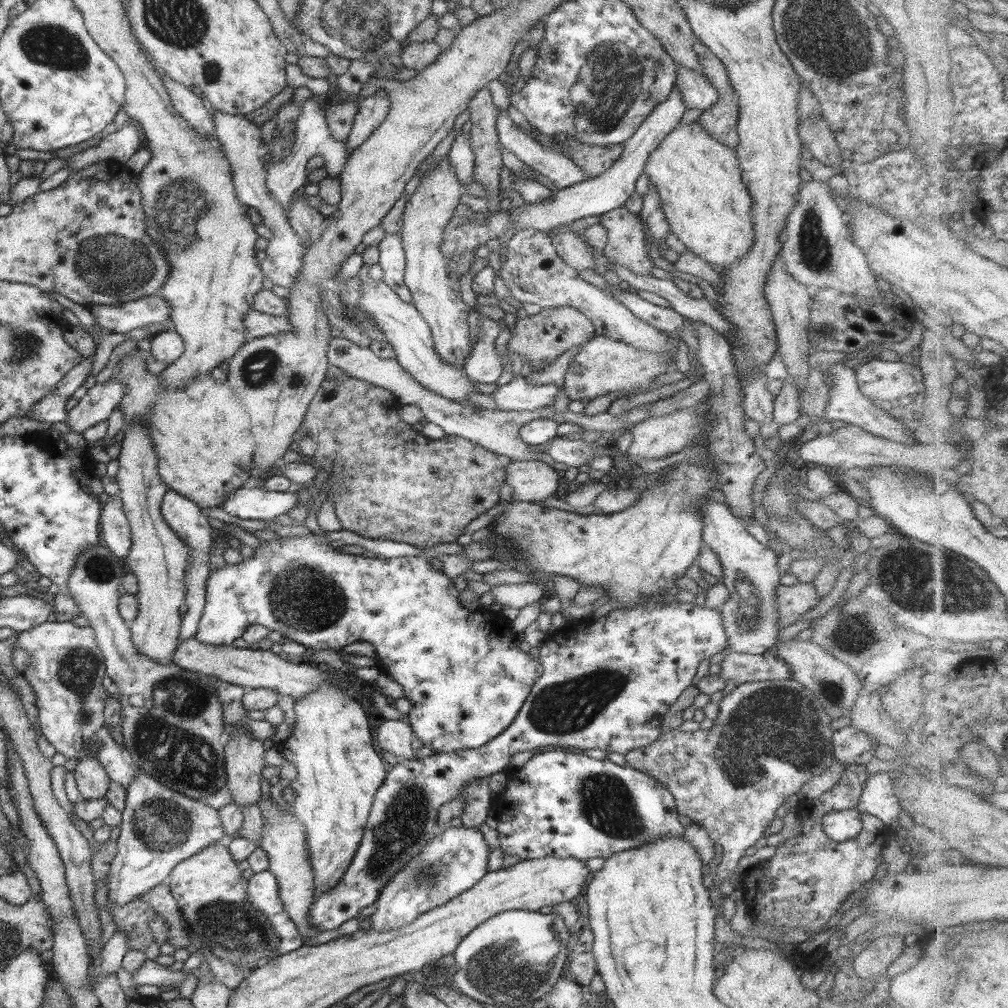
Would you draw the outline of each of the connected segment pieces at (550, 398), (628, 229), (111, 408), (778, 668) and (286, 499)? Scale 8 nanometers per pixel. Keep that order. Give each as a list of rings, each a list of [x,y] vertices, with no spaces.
[[[517,375],[492,394],[498,410],[504,412],[534,412],[553,405],[560,387],[555,384],[530,384],[523,376]]]
[[[621,206],[612,212],[607,212],[602,216],[602,222],[599,228],[606,230],[608,235],[607,245],[603,250],[603,254],[612,265],[622,266],[640,276],[649,276],[655,267],[648,255],[648,247],[645,243],[645,231],[638,215],[633,215]]]
[[[110,377],[105,383],[96,383],[77,406],[68,412],[66,424],[81,433],[99,422],[107,421],[124,399],[126,383]]]
[[[731,651],[720,662],[722,670],[718,674],[726,684],[745,682],[786,680],[791,678],[790,667],[780,658],[772,655],[748,654]]]
[[[247,484],[229,494],[219,507],[224,512],[244,520],[272,521],[296,507],[297,498],[299,496],[294,490],[272,492],[264,490],[264,487]]]

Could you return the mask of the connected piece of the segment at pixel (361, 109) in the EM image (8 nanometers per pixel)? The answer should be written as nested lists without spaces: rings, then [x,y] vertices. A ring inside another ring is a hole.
[[[373,95],[357,104],[357,113],[350,134],[345,142],[347,157],[358,148],[384,122],[391,109],[388,95]]]

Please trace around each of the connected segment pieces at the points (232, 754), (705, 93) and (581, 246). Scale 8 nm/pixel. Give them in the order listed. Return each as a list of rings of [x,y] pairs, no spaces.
[[[234,725],[230,732],[227,732],[229,739],[227,741],[227,746],[224,751],[224,763],[225,772],[227,775],[227,789],[232,798],[234,798],[234,804],[238,804],[241,808],[246,806],[256,806],[258,804],[258,799],[261,798],[261,784],[262,784],[262,770],[267,767],[267,763],[264,761],[264,755],[266,750],[263,746],[263,742],[259,738],[256,738],[253,734],[250,734],[242,725]]]
[[[676,64],[675,77],[687,108],[710,110],[718,102],[719,92],[701,74]]]
[[[570,225],[562,227],[562,231],[551,239],[556,252],[564,263],[576,271],[594,271],[597,264],[595,256],[586,246],[580,233],[572,231]]]

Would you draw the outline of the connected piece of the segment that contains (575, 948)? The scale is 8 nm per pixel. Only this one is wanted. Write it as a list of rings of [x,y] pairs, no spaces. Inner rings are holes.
[[[587,927],[580,938],[573,942],[568,954],[569,972],[576,977],[578,984],[589,985],[597,974],[597,964],[593,955],[594,935]]]

